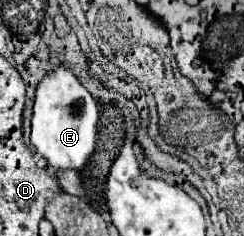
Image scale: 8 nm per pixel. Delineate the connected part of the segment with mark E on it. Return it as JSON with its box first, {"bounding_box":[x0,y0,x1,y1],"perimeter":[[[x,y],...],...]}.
{"bounding_box":[31,64,99,172],"perimeter":[[[59,64],[55,70],[47,72],[41,78],[35,90],[31,144],[43,158],[49,160],[47,168],[51,168],[53,172],[63,168],[81,170],[95,150],[97,122],[99,122],[97,102],[87,92],[87,88],[77,80],[73,70],[63,68],[63,64]]]}

